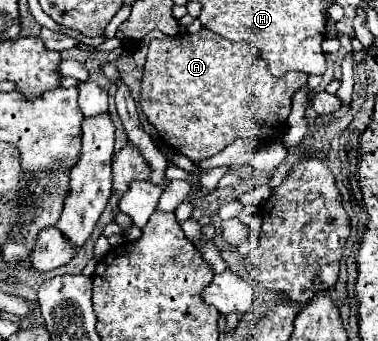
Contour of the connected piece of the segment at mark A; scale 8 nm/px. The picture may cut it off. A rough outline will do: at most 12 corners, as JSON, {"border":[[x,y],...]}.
{"border":[[202,27],[150,41],[140,109],[194,165],[288,129],[308,75]]}

